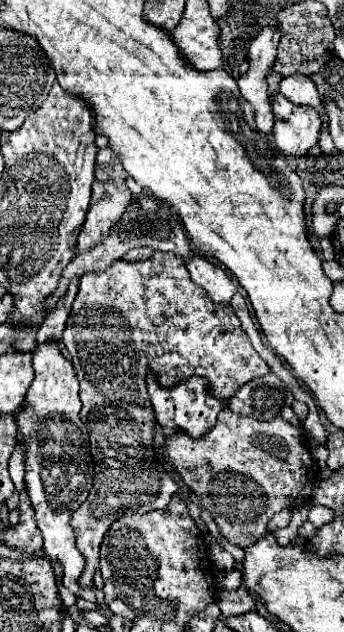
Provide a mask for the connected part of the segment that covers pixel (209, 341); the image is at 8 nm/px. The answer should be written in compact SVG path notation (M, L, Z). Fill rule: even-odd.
M156 250L150 260L144 262L122 262L116 260L112 268L104 272L90 272L80 278L78 296L74 300L64 336L64 348L72 354L72 364L80 380L80 418L88 426L90 450L96 464L96 476L92 492L86 502L72 514L72 528L76 534L76 548L86 558L84 572L78 586L84 590L94 590L98 602L102 596L94 584L98 572L98 548L110 524L120 516L132 512L150 512L166 508L170 496L178 490L170 476L170 468L160 452L154 448L154 410L146 392L146 372L148 368L160 376L160 384L172 386L190 376L202 376L210 382L214 396L232 398L240 386L250 382L254 376L264 376L270 372L268 364L252 348L246 332L240 326L238 316L230 306L220 306L208 300L208 294L198 284L192 284L184 260L172 252Z

